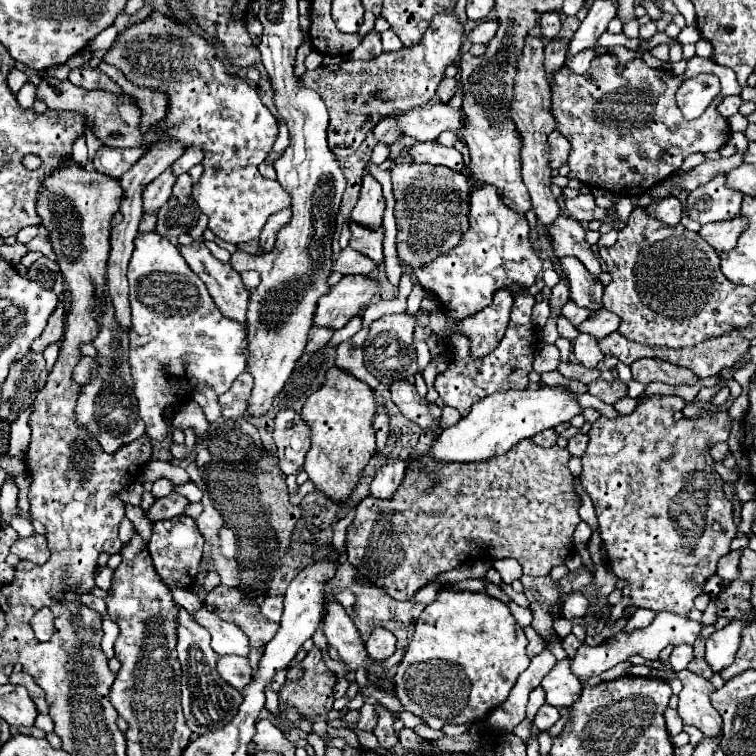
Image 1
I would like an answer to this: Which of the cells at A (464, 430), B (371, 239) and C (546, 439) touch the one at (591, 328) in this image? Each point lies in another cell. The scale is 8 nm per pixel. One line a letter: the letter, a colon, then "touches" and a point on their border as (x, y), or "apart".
A: apart
B: apart
C: apart

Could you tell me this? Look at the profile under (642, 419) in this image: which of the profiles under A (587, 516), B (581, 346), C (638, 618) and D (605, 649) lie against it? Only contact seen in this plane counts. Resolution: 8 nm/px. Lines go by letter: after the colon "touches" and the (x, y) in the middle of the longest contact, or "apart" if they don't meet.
A: touches (591, 502)
B: apart
C: touches (648, 609)
D: touches (673, 613)

